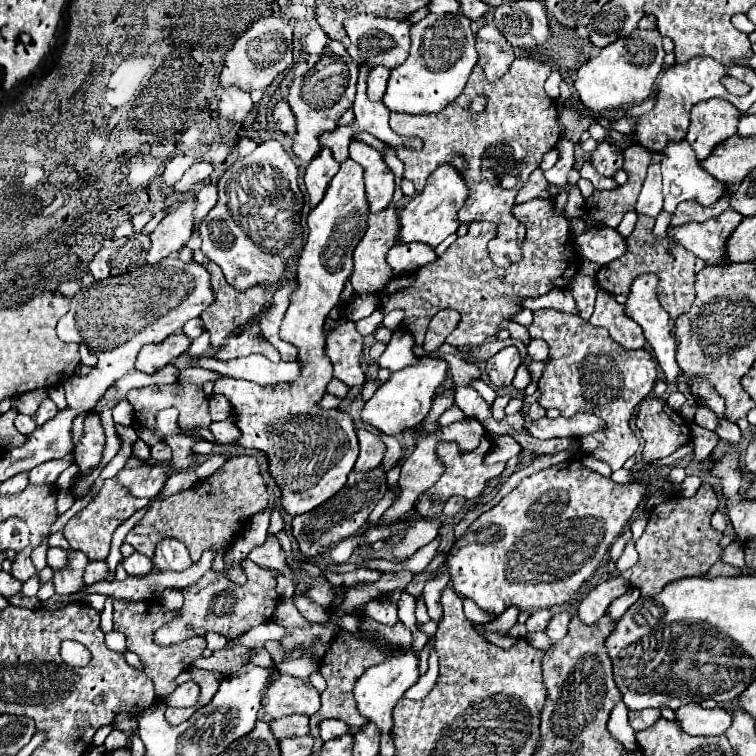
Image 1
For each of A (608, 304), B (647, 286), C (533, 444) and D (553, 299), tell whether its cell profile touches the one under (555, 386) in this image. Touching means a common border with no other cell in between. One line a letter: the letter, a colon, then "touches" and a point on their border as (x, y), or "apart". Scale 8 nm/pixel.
A: touches (613, 338)
B: touches (656, 364)
C: touches (579, 446)
D: touches (556, 309)

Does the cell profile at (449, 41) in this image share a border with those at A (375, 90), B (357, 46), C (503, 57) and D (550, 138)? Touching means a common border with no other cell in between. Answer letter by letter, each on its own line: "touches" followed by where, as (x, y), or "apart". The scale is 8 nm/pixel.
A: touches (386, 85)
B: touches (408, 50)
C: touches (476, 49)
D: touches (445, 105)

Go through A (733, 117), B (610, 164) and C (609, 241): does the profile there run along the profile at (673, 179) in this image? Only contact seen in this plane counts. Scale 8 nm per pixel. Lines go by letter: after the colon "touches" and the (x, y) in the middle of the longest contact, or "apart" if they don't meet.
A: touches (692, 149)
B: apart
C: apart

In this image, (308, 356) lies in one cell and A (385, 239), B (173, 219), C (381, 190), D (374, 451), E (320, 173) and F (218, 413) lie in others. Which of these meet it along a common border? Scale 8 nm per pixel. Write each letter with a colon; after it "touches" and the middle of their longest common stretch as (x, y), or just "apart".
A: touches (355, 247)
B: apart
C: touches (363, 181)
D: touches (358, 449)
E: touches (328, 186)
F: touches (227, 400)

